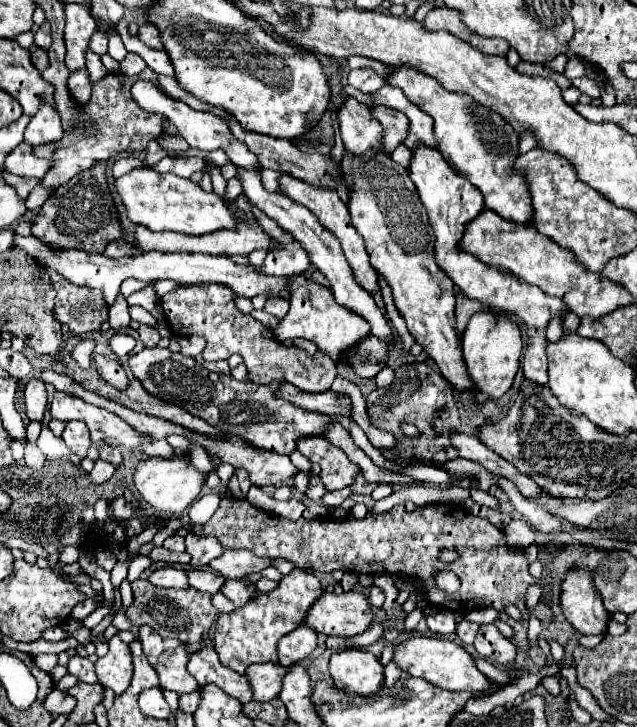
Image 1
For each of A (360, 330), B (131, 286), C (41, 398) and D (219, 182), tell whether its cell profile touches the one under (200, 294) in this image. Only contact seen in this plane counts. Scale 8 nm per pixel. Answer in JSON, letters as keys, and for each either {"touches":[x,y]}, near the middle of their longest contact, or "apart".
{"A":{"touches":[328,356]},"B":"apart","C":"apart","D":"apart"}

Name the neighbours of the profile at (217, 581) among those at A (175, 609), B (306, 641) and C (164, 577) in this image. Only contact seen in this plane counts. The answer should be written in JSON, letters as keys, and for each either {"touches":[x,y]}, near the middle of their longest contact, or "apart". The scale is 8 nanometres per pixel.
{"A":{"touches":[201,590]},"B":"apart","C":{"touches":[188,578]}}

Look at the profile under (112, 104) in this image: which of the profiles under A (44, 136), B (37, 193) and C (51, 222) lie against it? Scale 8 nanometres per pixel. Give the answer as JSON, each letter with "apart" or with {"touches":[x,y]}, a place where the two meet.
{"A":{"touches":[49,141]},"B":{"touches":[47,187]},"C":{"touches":[80,172]}}

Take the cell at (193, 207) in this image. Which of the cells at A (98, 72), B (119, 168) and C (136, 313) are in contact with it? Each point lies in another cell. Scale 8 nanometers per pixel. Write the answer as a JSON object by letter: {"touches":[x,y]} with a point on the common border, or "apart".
{"A":"apart","B":{"touches":[131,170]},"C":"apart"}

